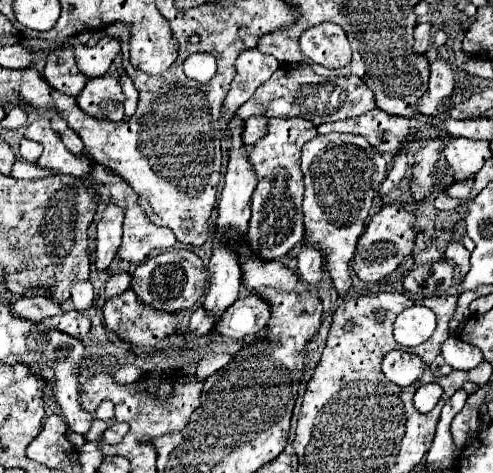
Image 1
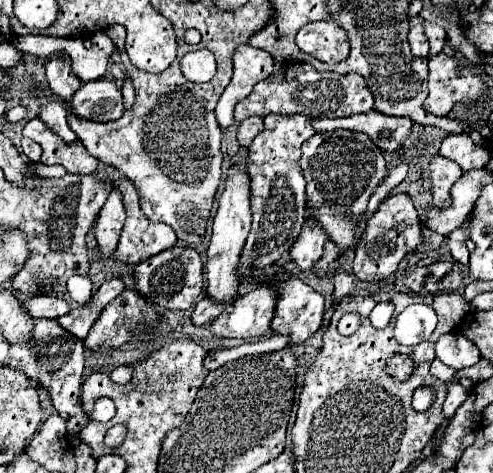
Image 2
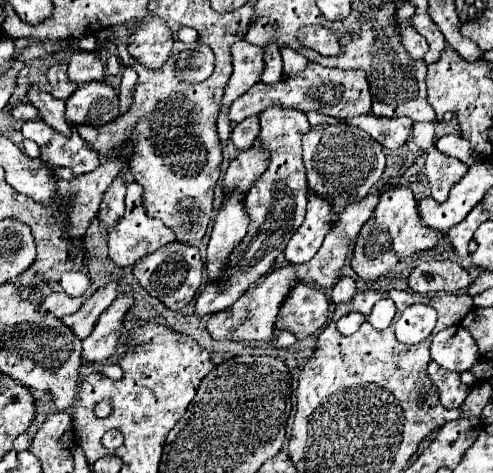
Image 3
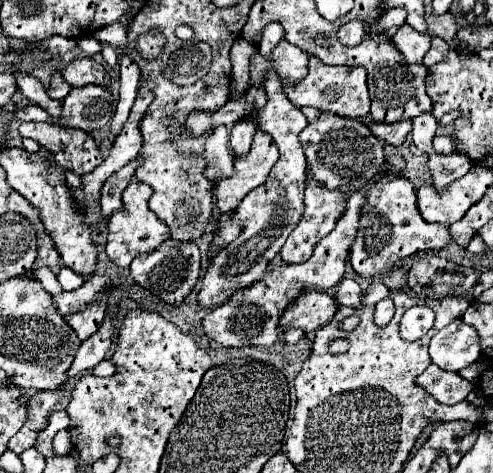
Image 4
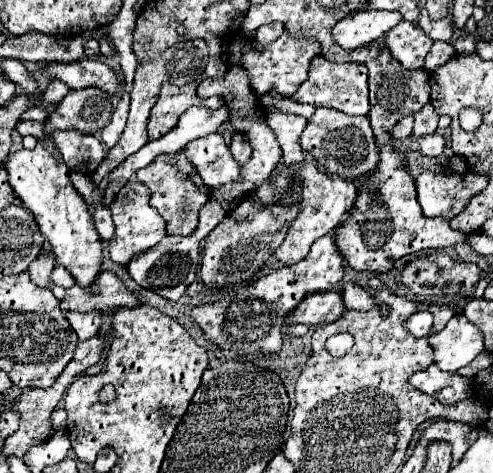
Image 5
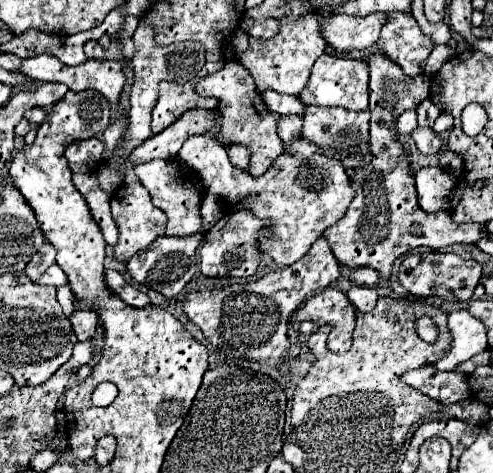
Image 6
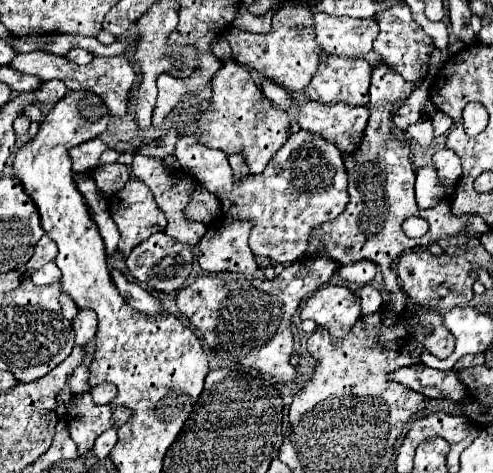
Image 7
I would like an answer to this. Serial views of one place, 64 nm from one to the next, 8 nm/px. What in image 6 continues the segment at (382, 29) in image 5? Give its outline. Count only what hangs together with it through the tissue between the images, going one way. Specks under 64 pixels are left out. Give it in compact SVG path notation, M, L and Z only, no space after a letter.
M374 12L364 18L360 16L320 16L320 34L326 42L326 46L338 54L356 54L356 52L370 52L380 36L380 28L386 20L386 14Z

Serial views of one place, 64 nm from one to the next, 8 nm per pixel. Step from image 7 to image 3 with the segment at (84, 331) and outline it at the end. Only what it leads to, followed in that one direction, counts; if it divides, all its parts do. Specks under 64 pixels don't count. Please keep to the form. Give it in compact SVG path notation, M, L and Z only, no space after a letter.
M112 282L108 286L102 286L94 292L94 296L90 296L82 308L74 314L68 314L62 318L62 322L80 338L84 340L88 334L92 334L100 314L114 302L114 298L118 296L118 286Z

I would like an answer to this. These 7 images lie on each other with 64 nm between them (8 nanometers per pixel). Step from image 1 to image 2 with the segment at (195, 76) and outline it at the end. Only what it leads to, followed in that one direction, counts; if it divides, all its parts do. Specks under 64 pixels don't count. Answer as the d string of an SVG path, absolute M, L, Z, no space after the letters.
M206 48L188 52L182 60L180 60L180 68L182 74L190 80L190 82L208 82L214 72L216 72L216 62L214 62L214 54Z

